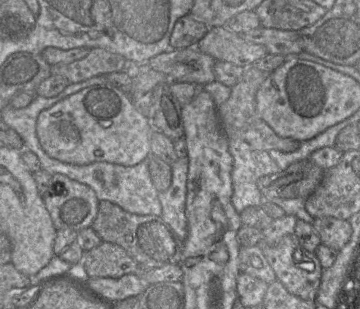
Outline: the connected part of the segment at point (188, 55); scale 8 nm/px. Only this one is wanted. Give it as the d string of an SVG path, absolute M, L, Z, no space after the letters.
M196 47L169 49L148 61L149 66L168 75L173 83L192 83L199 86L215 81L214 65L217 61L210 55L202 53Z

